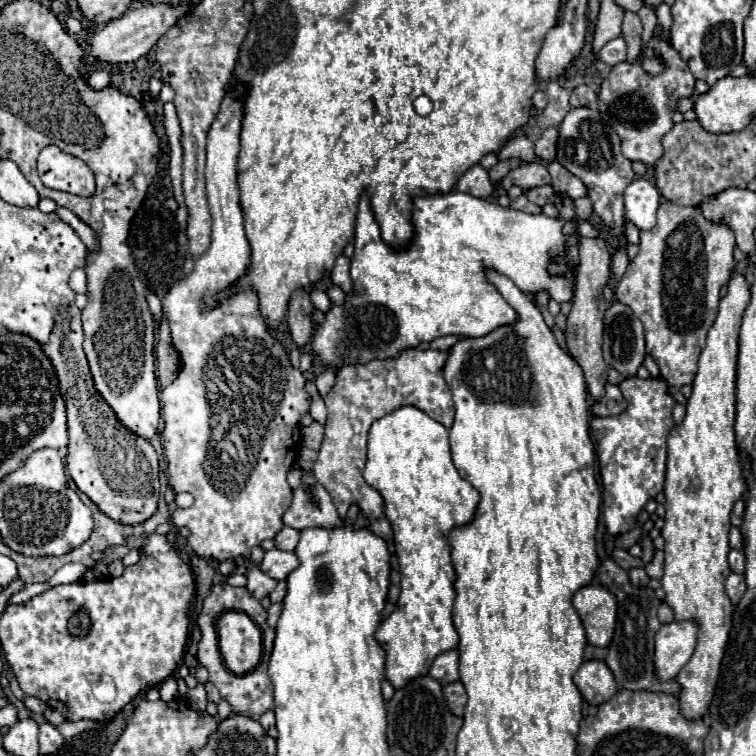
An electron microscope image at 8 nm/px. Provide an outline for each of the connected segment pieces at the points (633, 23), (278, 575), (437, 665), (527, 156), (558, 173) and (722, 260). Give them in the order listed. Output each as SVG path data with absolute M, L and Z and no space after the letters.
M626 12L624 22L622 22L622 38L626 40L626 46L628 46L626 62L636 62L638 60L638 52L642 48L640 34L642 34L642 22L640 22L638 14Z
M272 548L264 554L264 560L260 562L260 570L276 580L284 580L292 570L300 566L298 558L294 552L284 552L278 548Z
M458 650L442 652L434 658L430 666L430 676L436 678L440 684L450 684L458 680Z
M514 136L510 138L502 150L498 152L498 158L500 160L506 160L506 158L520 158L524 162L542 162L542 158L538 158L534 154L534 142L528 138L528 136Z
M548 162L546 164L550 176L552 176L552 188L558 192L558 194L566 194L570 196L572 200L580 198L580 196L586 196L588 194L588 188L586 184L576 178L572 172L568 172L560 162Z
M662 202L660 208L658 208L658 222L652 230L648 232L640 232L640 252L638 256L628 264L628 270L622 278L622 282L616 286L616 300L628 304L632 308L632 312L642 320L644 324L644 330L646 330L646 350L650 356L656 358L658 366L660 366L660 374L662 378L666 378L670 382L670 386L684 386L684 384L690 384L692 378L696 376L696 370L698 370L698 354L700 350L704 348L704 342L706 342L706 334L712 326L712 322L716 320L716 310L718 310L718 300L720 300L720 288L728 284L728 278L732 274L732 268L734 268L734 258L732 258L732 250L734 250L734 232L724 224L724 222L712 222L708 218L704 218L700 206L678 206L678 204L672 204L672 202Z

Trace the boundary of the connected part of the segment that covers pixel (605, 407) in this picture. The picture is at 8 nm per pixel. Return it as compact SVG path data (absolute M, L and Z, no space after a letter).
M608 384L604 398L592 406L594 416L616 416L616 414L622 414L624 410L626 410L626 400L620 388L614 384Z

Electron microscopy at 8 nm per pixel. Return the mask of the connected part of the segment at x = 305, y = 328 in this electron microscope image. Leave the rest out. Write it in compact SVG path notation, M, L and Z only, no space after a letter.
M296 290L292 296L290 296L290 302L288 302L288 328L290 328L290 334L294 338L294 342L298 346L304 346L310 342L310 336L314 332L314 322L310 318L312 314L312 302L310 302L310 296L306 290Z

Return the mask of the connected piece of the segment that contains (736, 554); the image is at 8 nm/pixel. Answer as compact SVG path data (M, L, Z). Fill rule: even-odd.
M730 550L730 554L728 554L728 562L730 562L732 572L736 572L736 574L744 574L744 568L746 568L746 556L744 556L742 550Z

